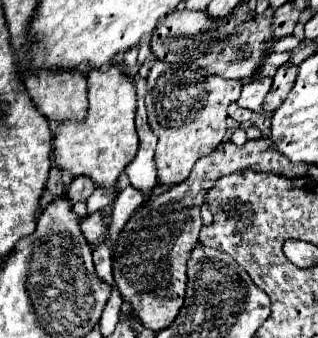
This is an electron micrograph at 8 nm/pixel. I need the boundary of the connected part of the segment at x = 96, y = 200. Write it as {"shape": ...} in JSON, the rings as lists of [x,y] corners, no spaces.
{"shape":[[[96,190],[90,198],[88,198],[88,214],[96,212],[96,210],[104,210],[106,206],[110,206],[118,196],[118,190],[116,192],[100,192]]]}

